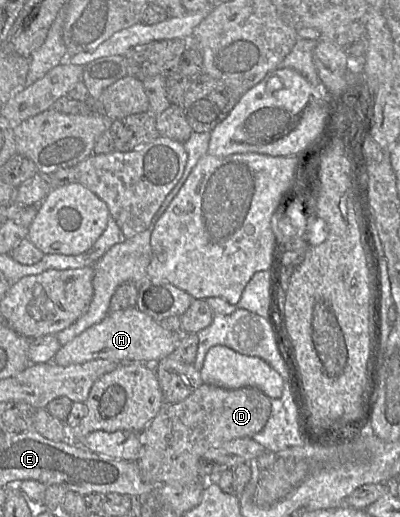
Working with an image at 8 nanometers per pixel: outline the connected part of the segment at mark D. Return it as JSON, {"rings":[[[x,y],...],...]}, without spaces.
{"rings":[[[203,383],[185,400],[163,404],[157,416],[141,432],[142,451],[137,459],[143,478],[155,485],[199,483],[199,463],[204,453],[223,442],[252,438],[266,425],[271,415],[271,399],[257,388],[226,389]]]}

